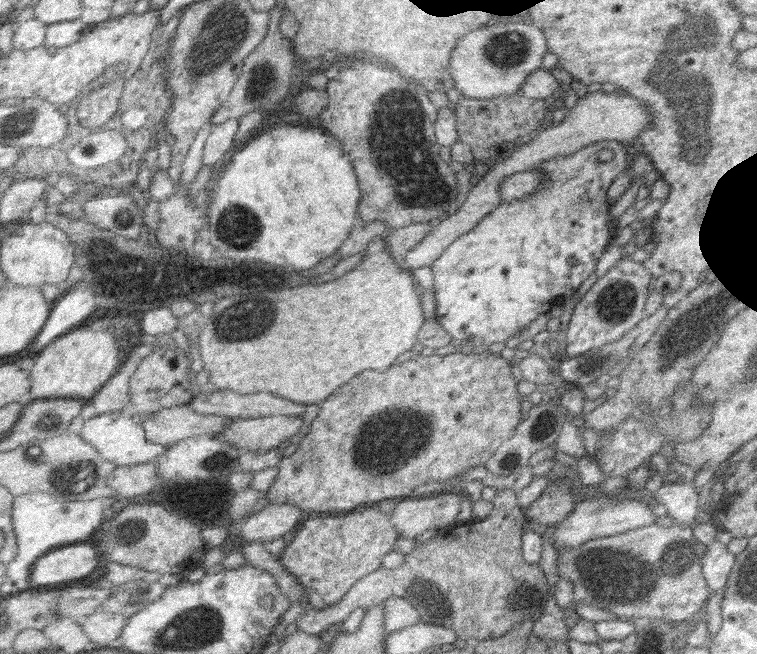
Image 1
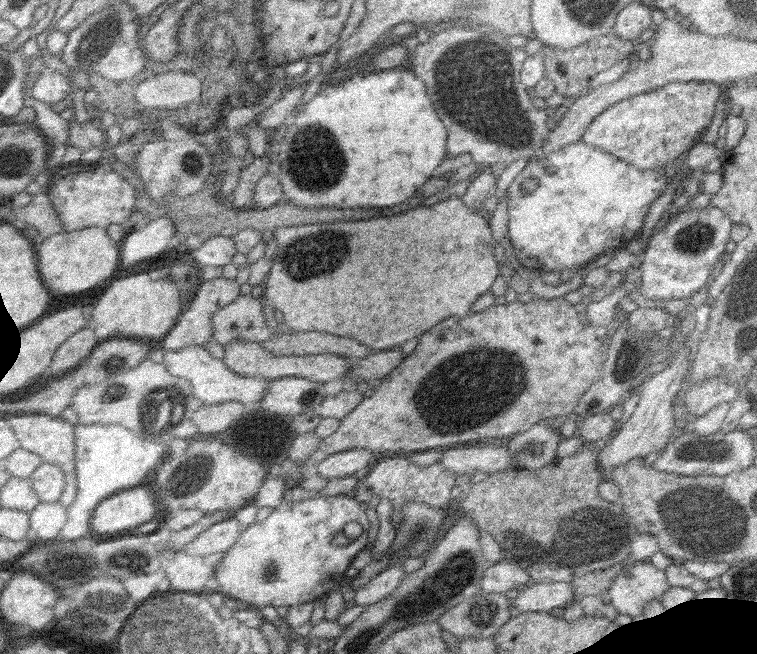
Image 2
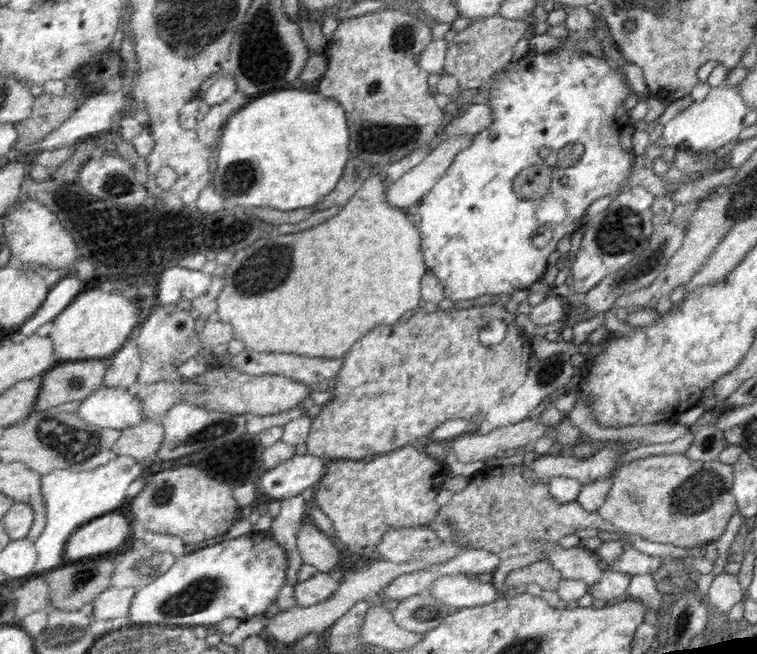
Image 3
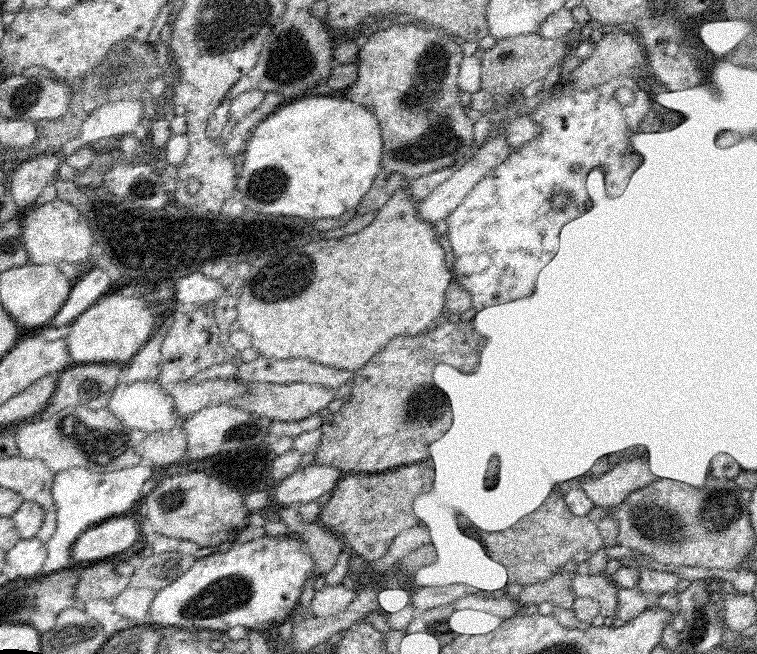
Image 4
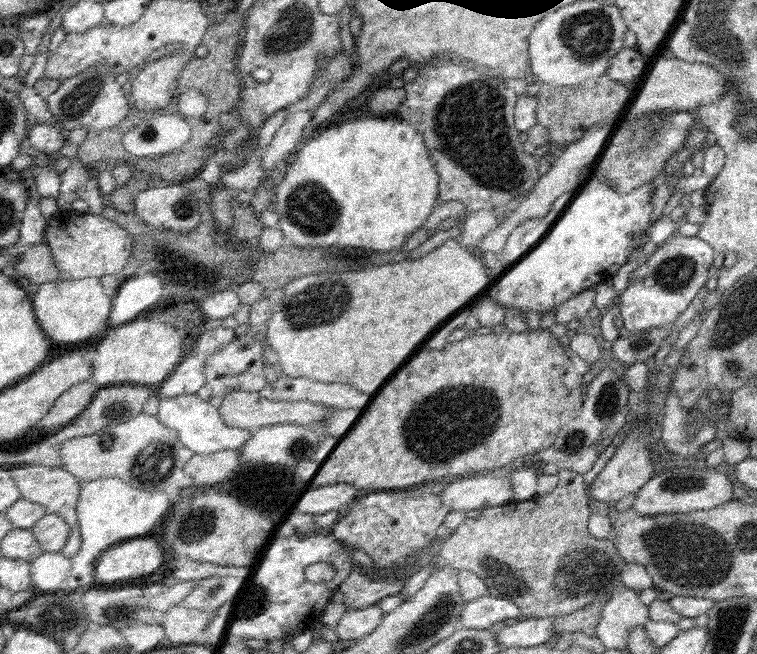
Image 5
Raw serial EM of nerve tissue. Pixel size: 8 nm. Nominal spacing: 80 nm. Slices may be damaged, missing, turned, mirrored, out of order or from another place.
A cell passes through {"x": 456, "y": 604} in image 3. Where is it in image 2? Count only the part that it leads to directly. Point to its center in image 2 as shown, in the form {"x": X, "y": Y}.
{"x": 540, "y": 598}

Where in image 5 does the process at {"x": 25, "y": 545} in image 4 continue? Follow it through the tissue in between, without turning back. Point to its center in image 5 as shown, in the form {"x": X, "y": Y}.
{"x": 48, "y": 571}

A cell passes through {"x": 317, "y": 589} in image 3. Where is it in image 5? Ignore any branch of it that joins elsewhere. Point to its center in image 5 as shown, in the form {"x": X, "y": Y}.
{"x": 355, "y": 625}

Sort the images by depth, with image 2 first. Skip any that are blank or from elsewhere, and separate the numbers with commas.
2, 5, 1, 4, 3

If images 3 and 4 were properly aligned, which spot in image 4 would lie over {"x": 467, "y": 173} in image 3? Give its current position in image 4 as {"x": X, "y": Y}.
{"x": 494, "y": 188}

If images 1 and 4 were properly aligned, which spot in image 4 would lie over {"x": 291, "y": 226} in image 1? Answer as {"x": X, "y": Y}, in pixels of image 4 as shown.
{"x": 321, "y": 179}

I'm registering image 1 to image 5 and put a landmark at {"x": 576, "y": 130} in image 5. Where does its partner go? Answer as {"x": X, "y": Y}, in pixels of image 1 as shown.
{"x": 500, "y": 148}

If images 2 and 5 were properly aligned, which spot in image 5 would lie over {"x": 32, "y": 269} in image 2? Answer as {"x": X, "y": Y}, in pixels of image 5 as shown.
{"x": 25, "y": 318}

